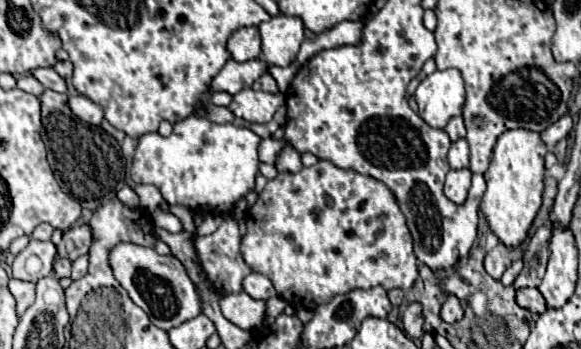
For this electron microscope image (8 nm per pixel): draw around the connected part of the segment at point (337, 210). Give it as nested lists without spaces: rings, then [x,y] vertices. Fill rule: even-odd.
[[[329,161],[303,167],[299,173],[279,173],[273,181],[267,181],[257,203],[247,209],[245,225],[247,235],[241,239],[241,255],[245,263],[253,271],[267,275],[279,297],[295,309],[311,309],[311,303],[321,305],[333,295],[375,285],[383,285],[387,291],[395,287],[409,291],[417,279],[413,239],[393,193],[381,181],[339,169]]]

